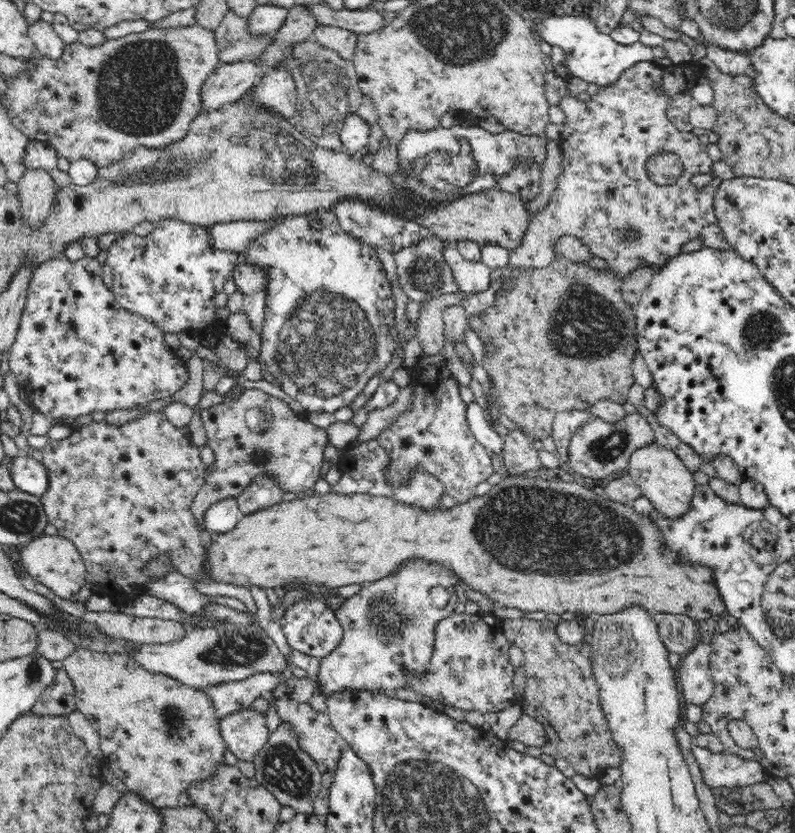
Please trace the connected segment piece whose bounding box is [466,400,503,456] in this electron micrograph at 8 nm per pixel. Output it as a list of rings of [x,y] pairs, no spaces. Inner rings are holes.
[[[473,400],[466,406],[466,421],[475,439],[489,452],[503,455],[503,436],[492,429],[484,410]]]

